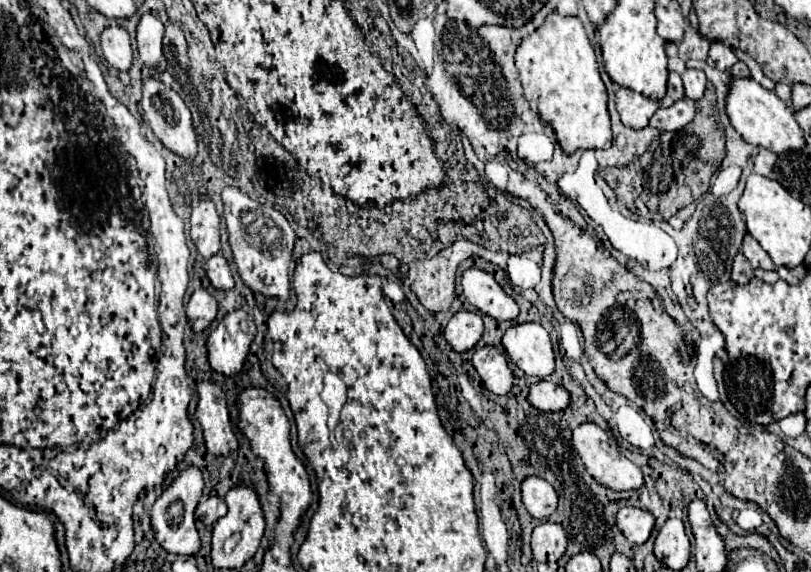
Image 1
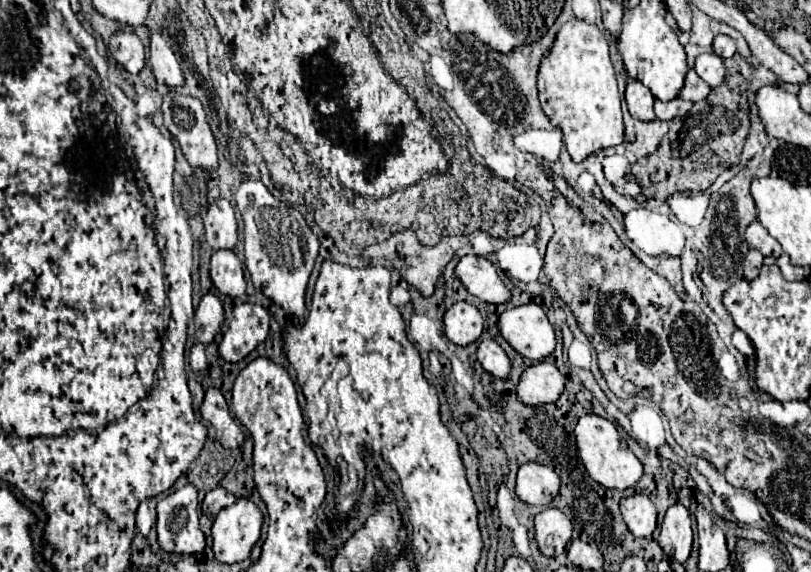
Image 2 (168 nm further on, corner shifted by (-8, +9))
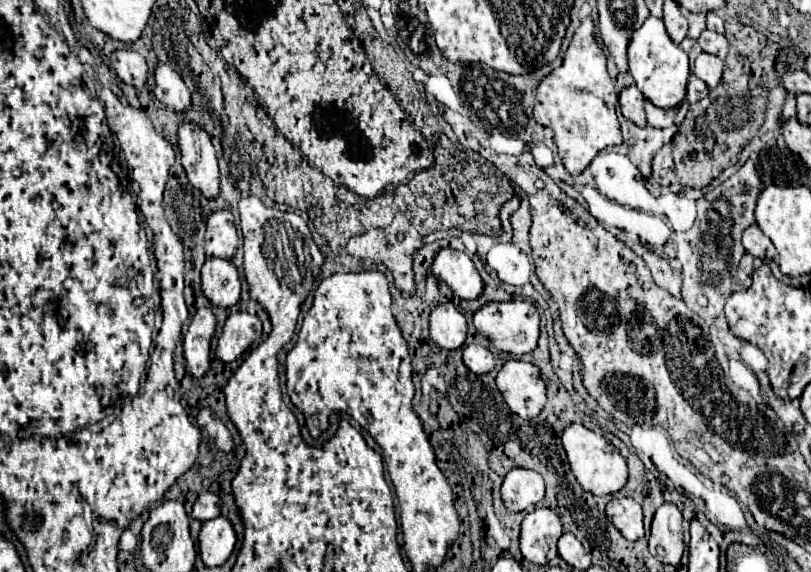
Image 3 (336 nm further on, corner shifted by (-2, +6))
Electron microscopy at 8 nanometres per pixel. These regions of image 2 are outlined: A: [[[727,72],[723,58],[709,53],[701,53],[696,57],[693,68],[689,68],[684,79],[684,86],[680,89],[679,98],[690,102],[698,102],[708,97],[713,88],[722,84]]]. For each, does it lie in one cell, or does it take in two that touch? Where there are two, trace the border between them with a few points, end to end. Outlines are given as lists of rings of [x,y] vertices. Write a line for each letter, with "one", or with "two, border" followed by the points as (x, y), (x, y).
A: two, border (693, 68), (695, 73), (712, 88)

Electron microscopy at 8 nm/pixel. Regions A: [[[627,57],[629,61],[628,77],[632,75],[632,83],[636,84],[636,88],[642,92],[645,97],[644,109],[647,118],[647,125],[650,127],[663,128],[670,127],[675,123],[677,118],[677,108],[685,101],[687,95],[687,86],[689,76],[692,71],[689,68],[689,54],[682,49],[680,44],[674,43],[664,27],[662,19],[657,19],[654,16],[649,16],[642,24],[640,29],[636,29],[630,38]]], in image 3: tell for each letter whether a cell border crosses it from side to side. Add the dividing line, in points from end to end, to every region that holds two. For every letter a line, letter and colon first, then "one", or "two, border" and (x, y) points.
A: two, border (645, 100), (647, 99), (662, 108), (676, 108)

